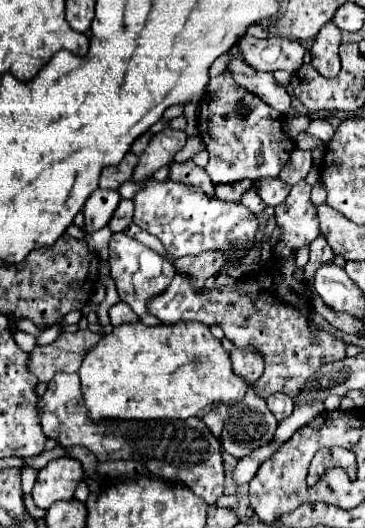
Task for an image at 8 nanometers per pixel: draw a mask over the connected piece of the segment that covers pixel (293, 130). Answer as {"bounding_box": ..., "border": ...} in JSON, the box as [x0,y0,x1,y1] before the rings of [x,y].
{"bounding_box":[285,115,311,139],"border":[[[307,115],[287,119],[287,121],[285,121],[285,131],[287,131],[287,135],[289,135],[291,139],[295,139],[295,137],[297,137],[305,127],[307,127],[309,121],[311,121],[311,117],[307,117]]]}

